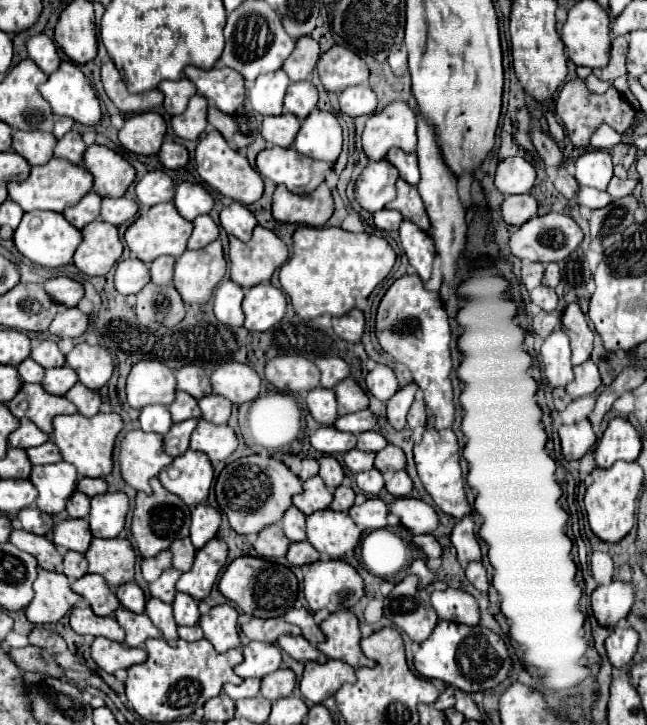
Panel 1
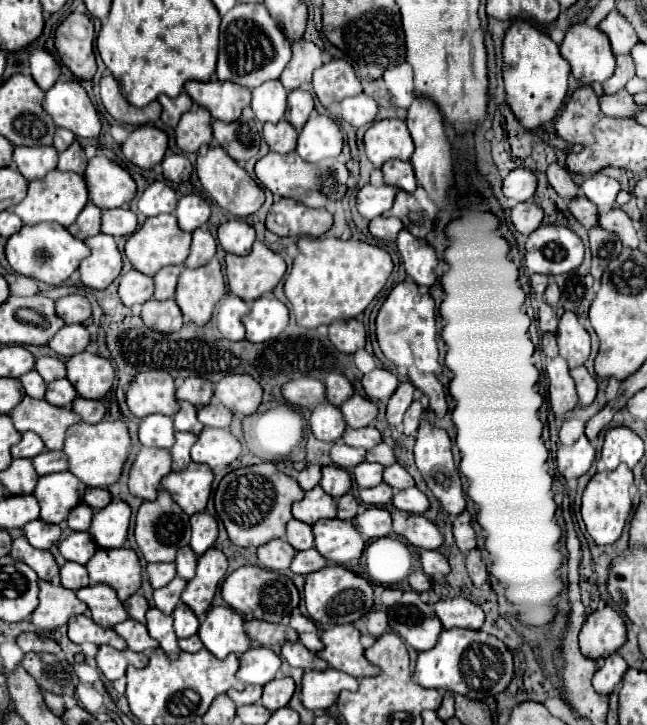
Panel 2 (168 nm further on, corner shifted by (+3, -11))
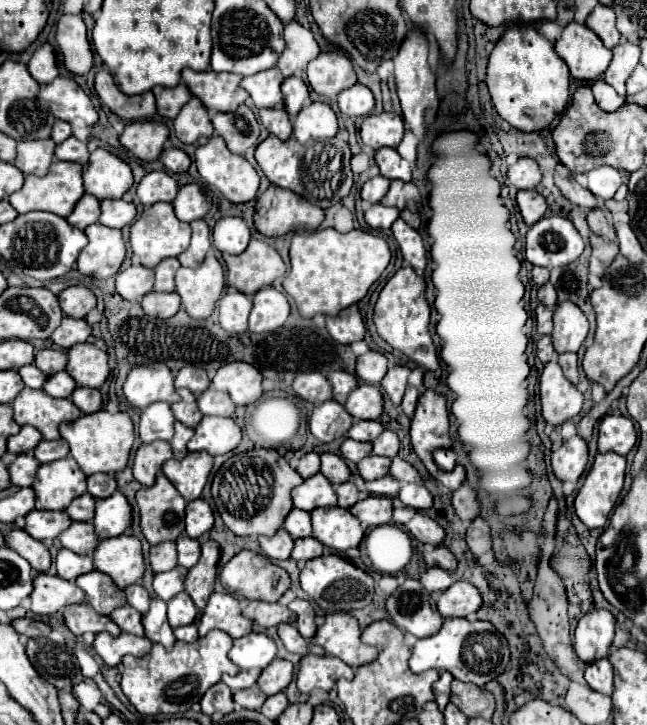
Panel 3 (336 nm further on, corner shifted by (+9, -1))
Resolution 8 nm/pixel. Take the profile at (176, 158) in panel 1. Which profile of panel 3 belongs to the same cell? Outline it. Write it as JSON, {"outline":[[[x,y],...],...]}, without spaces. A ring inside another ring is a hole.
{"outline":[[[168,146],[160,154],[160,160],[162,160],[162,164],[166,166],[168,172],[186,172],[188,166],[190,166],[188,154],[184,150],[180,150],[180,148],[174,148],[174,146]]]}

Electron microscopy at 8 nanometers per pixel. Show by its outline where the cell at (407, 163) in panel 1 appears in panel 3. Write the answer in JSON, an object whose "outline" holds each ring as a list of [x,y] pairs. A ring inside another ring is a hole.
{"outline":[[[380,148],[376,152],[376,164],[380,168],[380,174],[386,176],[388,180],[404,180],[404,182],[410,182],[410,164],[394,150],[394,148]]]}

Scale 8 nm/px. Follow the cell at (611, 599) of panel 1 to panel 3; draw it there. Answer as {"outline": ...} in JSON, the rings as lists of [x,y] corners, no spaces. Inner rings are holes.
{"outline":[[[594,608],[578,620],[574,632],[574,650],[580,660],[596,662],[598,658],[608,656],[608,648],[614,638],[616,618],[604,608]]]}

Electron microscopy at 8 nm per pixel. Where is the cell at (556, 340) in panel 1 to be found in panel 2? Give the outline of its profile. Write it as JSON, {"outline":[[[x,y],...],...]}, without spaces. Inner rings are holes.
{"outline":[[[556,356],[548,362],[546,366],[546,374],[548,374],[548,398],[550,398],[550,406],[552,412],[556,416],[568,414],[578,406],[578,394],[574,388],[574,380],[568,374],[568,364],[564,358]]]}

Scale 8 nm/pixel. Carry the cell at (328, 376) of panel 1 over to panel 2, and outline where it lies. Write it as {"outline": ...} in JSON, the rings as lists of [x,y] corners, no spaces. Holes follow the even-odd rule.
{"outline":[[[328,374],[324,384],[326,384],[326,398],[334,406],[340,406],[344,400],[348,400],[348,396],[354,394],[352,384],[342,374]]]}

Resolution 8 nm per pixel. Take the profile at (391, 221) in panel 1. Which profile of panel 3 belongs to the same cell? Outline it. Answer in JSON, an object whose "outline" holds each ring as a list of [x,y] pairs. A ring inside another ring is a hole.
{"outline":[[[372,204],[370,208],[366,208],[364,212],[364,220],[370,228],[380,228],[380,230],[386,230],[394,224],[394,220],[398,218],[398,210],[396,208],[388,208],[388,206],[382,206],[382,204]]]}

